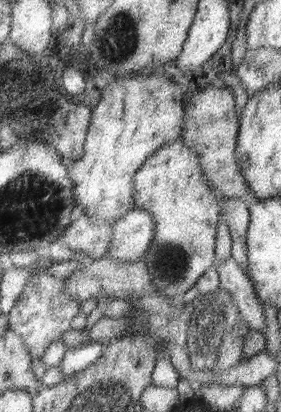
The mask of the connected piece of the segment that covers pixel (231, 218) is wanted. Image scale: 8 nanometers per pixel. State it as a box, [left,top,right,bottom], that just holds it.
[221,199,251,268]

